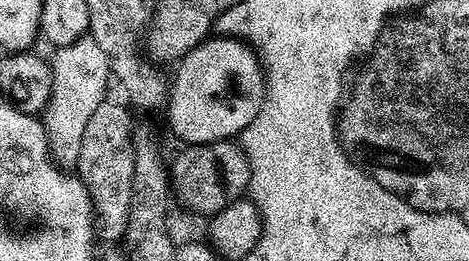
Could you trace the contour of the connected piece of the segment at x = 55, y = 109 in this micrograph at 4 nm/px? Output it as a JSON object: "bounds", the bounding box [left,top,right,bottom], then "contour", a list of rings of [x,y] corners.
{"bounds":[44,34,108,153],"contour":[[[89,34],[80,37],[76,42],[72,42],[68,46],[57,49],[53,53],[54,60],[49,61],[50,74],[52,76],[52,90],[50,91],[50,99],[44,108],[44,127],[48,137],[48,143],[51,149],[62,152],[73,153],[80,138],[84,132],[84,126],[88,126],[88,118],[92,118],[92,110],[96,110],[96,106],[102,103],[104,93],[101,88],[106,84],[106,70],[108,71],[108,60],[102,51],[102,47],[98,45]]]}

